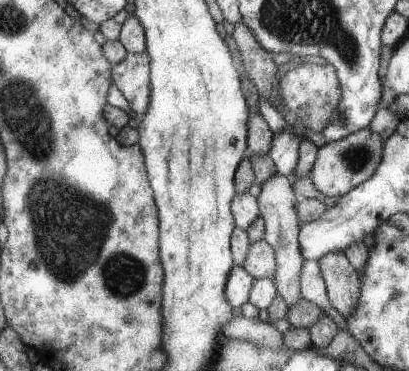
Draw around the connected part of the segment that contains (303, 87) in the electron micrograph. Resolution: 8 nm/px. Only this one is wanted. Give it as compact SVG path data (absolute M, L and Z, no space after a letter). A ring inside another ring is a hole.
M301 64L295 67L295 69L287 71L283 78L280 79L278 90L282 105L291 118L301 118L308 128L317 132L322 132L327 127L327 121L331 119L331 115L337 111L339 103L342 102L342 85L339 83L338 72L330 64L322 67L313 64Z

